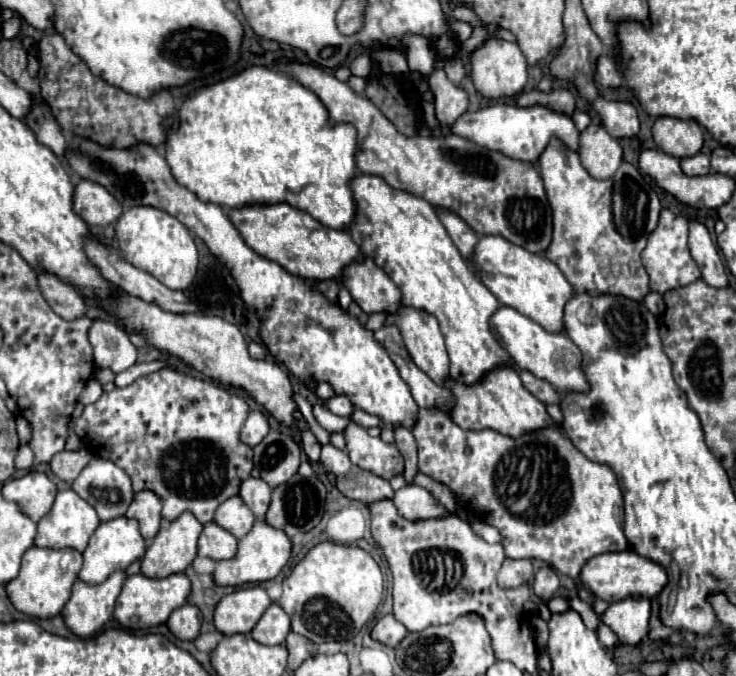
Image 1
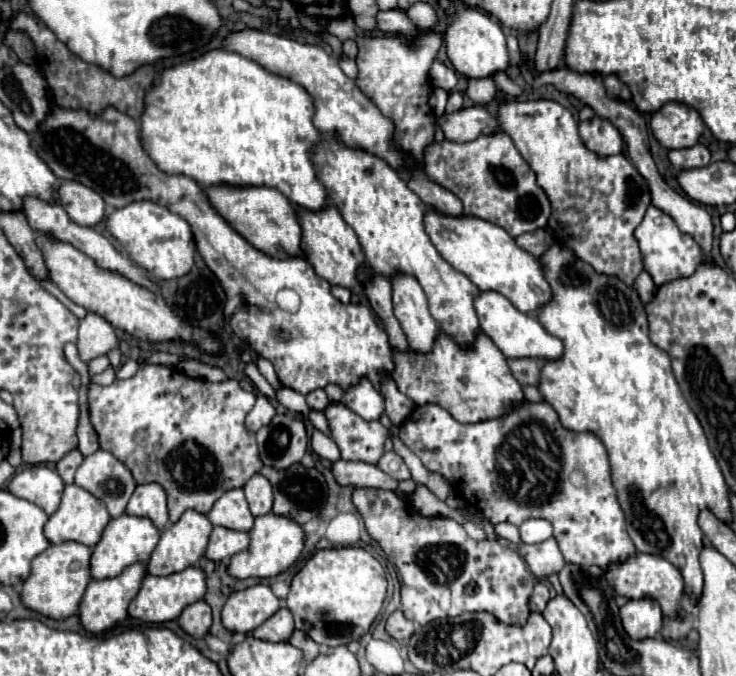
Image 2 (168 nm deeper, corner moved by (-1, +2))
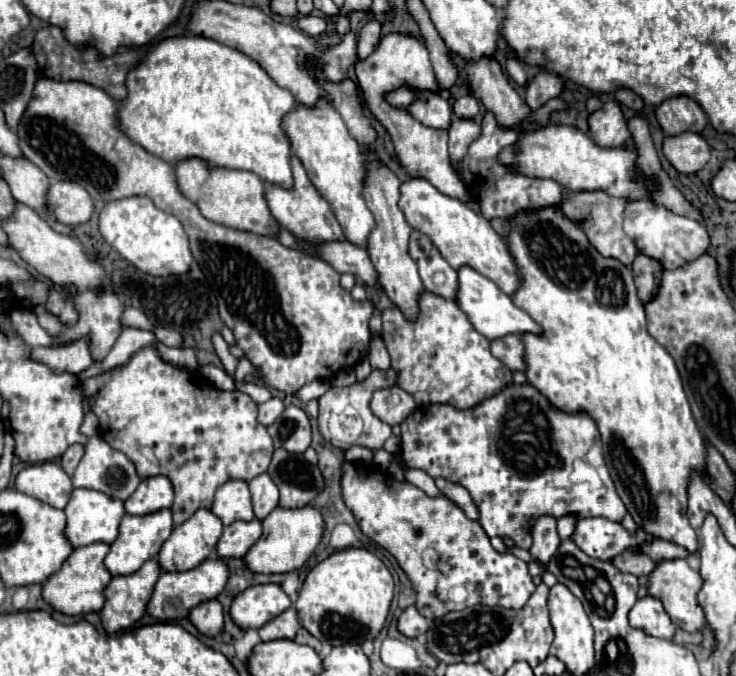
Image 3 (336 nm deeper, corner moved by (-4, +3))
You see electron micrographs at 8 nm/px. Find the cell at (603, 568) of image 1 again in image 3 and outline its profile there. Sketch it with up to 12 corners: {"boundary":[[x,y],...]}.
{"boundary":[[685,559],[661,561],[647,591],[683,631],[707,627],[701,577]]}

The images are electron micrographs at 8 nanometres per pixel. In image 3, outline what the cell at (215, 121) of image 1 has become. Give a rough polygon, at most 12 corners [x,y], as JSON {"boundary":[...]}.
{"boundary":[[173,37],[127,75],[151,155],[291,189],[297,107],[257,61]]}

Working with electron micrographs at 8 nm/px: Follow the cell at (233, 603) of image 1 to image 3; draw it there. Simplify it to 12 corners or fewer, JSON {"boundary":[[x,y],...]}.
{"boundary":[[253,585],[233,599],[229,615],[245,631],[289,607],[279,585]]}

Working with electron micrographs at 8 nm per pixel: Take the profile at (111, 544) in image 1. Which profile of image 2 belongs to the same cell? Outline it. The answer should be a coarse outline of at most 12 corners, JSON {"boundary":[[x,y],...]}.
{"boundary":[[112,518],[94,546],[92,578],[146,562],[160,540],[148,518]]}

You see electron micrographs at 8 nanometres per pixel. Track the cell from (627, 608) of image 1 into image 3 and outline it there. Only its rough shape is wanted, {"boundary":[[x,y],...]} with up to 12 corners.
{"boundary":[[649,595],[629,611],[631,627],[671,639],[671,623],[661,601]]}

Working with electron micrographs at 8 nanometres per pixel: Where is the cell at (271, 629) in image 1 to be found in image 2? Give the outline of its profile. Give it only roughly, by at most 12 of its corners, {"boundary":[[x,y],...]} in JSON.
{"boundary":[[282,606],[252,636],[286,642],[294,632],[292,612]]}

